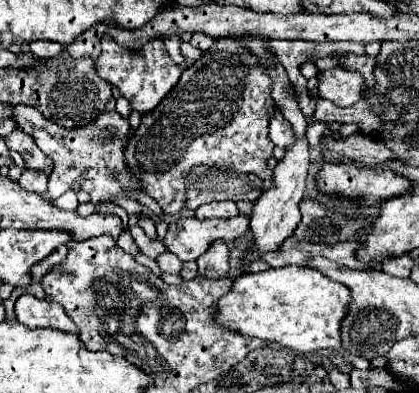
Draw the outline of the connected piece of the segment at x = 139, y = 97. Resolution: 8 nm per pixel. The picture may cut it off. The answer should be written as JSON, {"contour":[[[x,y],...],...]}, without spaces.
{"contour":[[[105,35],[105,39],[101,41],[101,47],[103,47],[101,57],[95,63],[99,77],[119,87],[121,95],[127,97],[131,101],[131,107],[137,109],[139,113],[149,113],[151,109],[155,109],[155,105],[159,105],[159,101],[167,95],[167,91],[171,91],[171,87],[177,85],[181,77],[181,67],[171,61],[165,49],[163,37],[151,39],[139,51],[131,51],[119,45],[117,41],[113,41],[109,35]]]}

